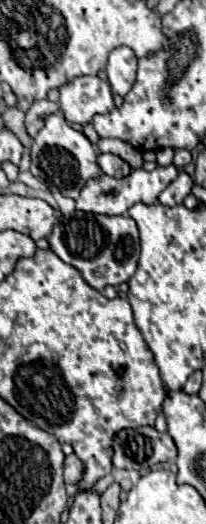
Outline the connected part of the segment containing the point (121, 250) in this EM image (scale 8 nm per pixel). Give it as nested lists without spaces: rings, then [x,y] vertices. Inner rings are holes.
[[[80,210],[72,214],[62,214],[48,242],[50,250],[66,264],[78,268],[84,280],[96,290],[102,290],[106,284],[118,286],[122,282],[128,282],[130,276],[136,272],[140,240],[138,240],[138,226],[130,216],[102,216]],[[100,266],[104,266],[106,272],[102,276],[96,276],[96,268]]]

